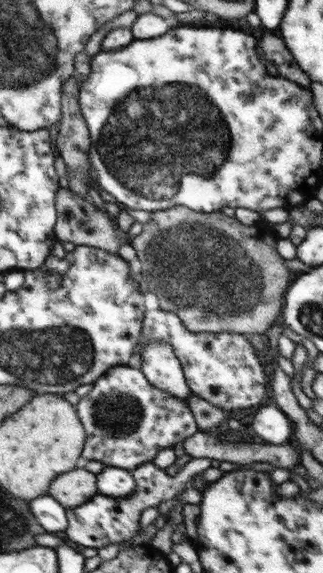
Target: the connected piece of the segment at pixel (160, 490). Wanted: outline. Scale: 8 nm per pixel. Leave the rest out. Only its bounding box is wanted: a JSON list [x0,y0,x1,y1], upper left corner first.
[66,459,211,549]

